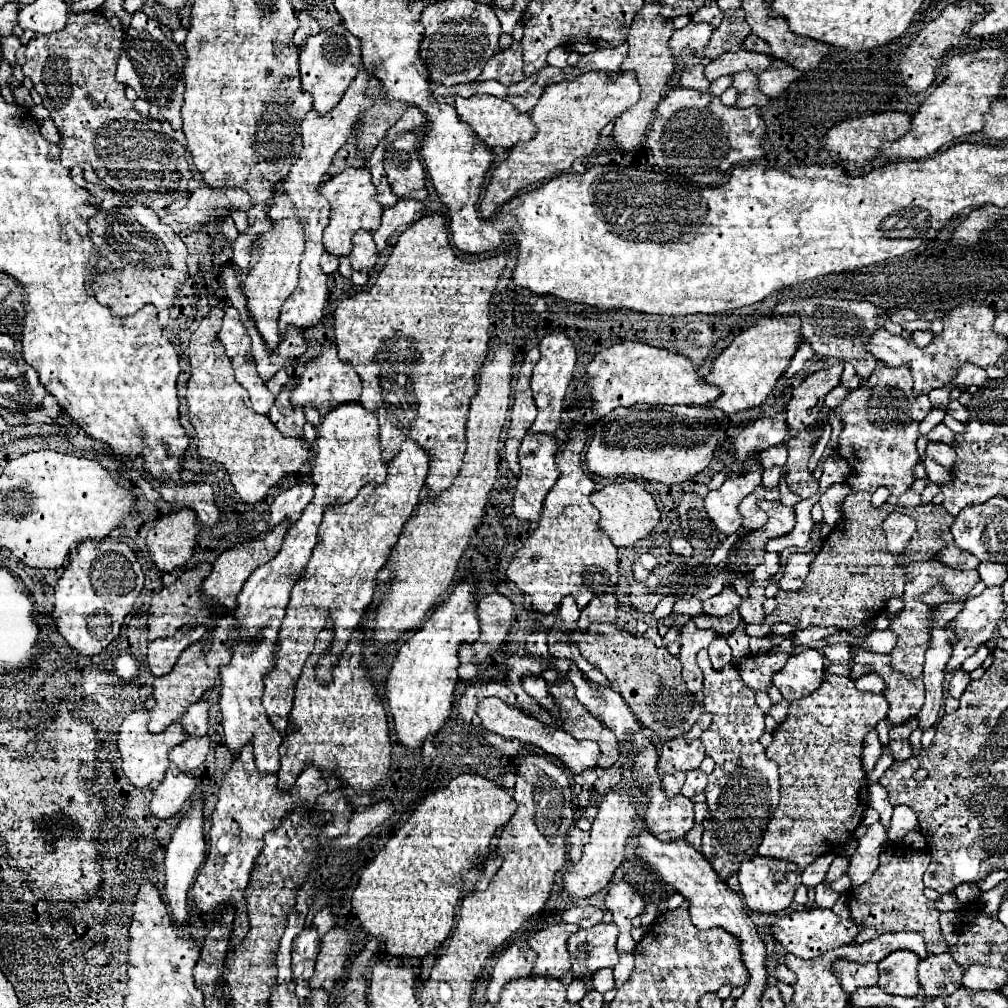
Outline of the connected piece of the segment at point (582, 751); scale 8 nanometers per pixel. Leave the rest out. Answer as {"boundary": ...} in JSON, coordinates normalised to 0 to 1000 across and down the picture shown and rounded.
{"boundary":[[[482,691],[482,693],[478,693],[478,695],[474,697],[474,701],[472,701],[472,709],[476,711],[478,719],[480,719],[484,725],[488,725],[488,727],[492,727],[492,729],[496,729],[496,731],[500,731],[500,733],[516,733],[516,735],[520,735],[520,737],[528,737],[528,739],[536,741],[540,747],[558,753],[560,759],[562,759],[567,767],[577,767],[579,763],[591,761],[591,755],[593,755],[593,751],[595,751],[595,743],[593,743],[593,739],[591,739],[589,735],[571,735],[565,727],[554,725],[554,723],[544,721],[544,719],[540,719],[540,717],[536,717],[536,715],[524,711],[524,709],[518,709],[516,703],[502,699],[502,697],[496,695],[494,691]]]}

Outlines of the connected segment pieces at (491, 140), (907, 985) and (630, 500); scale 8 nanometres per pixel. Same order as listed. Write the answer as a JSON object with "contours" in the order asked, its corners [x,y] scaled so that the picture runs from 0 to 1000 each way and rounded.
{"contours":[[[[470,94],[464,98],[452,96],[450,108],[454,110],[456,118],[464,122],[470,132],[484,144],[484,146],[500,146],[506,148],[516,140],[526,140],[532,134],[532,124],[526,120],[524,112],[516,112],[508,102],[488,96],[488,94]]],[[[887,943],[871,955],[873,973],[871,979],[881,987],[909,989],[913,985],[911,973],[913,949],[905,943]]],[[[617,477],[611,481],[601,481],[587,491],[587,500],[595,508],[594,523],[603,529],[611,543],[625,543],[633,535],[639,535],[655,517],[655,507],[649,493],[633,477]]]]}

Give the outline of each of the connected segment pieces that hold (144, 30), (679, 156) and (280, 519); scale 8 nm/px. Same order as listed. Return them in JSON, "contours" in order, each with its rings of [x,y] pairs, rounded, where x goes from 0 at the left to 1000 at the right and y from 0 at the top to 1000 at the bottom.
{"contours":[[[[143,11],[131,13],[131,21],[125,29],[125,37],[117,57],[115,78],[131,86],[137,92],[137,96],[145,98],[149,102],[149,112],[155,112],[155,118],[169,120],[171,128],[181,128],[179,118],[181,92],[183,92],[181,66],[183,66],[183,53],[179,45],[171,41],[171,31],[157,19],[149,19],[147,15],[143,15]]],[[[669,86],[653,104],[639,146],[645,148],[655,168],[692,184],[714,184],[724,168],[758,154],[758,132],[760,124],[752,106],[720,106],[712,96]]],[[[302,477],[302,479],[296,479],[292,481],[290,485],[278,489],[270,503],[268,503],[268,525],[272,525],[274,521],[286,517],[286,519],[294,519],[300,511],[300,507],[304,505],[304,501],[310,497],[310,479],[308,477]]]]}

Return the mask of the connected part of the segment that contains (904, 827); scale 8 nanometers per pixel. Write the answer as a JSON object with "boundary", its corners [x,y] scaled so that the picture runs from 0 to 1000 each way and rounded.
{"boundary":[[[889,801],[883,820],[881,820],[881,830],[883,834],[895,834],[901,824],[909,820],[909,814],[905,813],[905,803],[903,801]]]}

